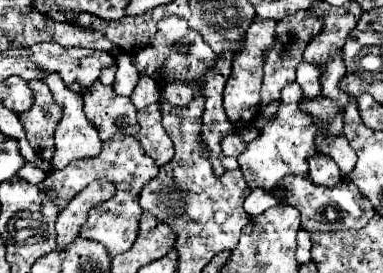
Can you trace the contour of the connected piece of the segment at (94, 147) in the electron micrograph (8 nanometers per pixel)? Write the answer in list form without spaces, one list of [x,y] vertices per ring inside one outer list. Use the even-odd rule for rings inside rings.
[[[47,74],[43,78],[43,82],[49,86],[49,90],[53,92],[53,100],[57,104],[61,104],[63,114],[61,114],[61,122],[57,124],[55,130],[55,156],[51,160],[53,168],[65,168],[69,162],[79,160],[79,158],[91,158],[97,156],[101,150],[101,138],[99,138],[99,130],[97,126],[93,126],[83,112],[83,96],[81,94],[73,94],[73,90],[67,88],[65,82],[61,82],[59,74]]]

